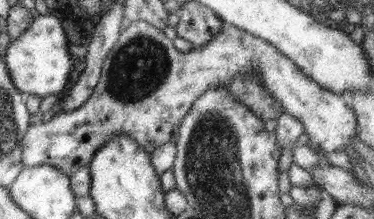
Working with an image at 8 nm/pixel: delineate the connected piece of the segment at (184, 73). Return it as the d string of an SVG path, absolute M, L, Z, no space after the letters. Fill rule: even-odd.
M139 20L120 30L118 40L103 61L96 87L79 108L69 112L65 110L47 122L29 125L21 140L21 163L25 167L51 165L71 177L79 168L90 163L93 155L108 138L119 133L130 136L145 152L152 153L158 146L176 141L183 117L206 90L224 82L229 82L230 86L235 76L246 72L254 72L266 91L280 102L284 112L300 120L310 145L316 149L322 148L325 152L343 151L345 146L351 145L353 135L358 134L355 113L350 105L351 95L327 90L266 40L230 24L223 24L222 29L205 46L183 53L175 49L173 41L162 29Z

